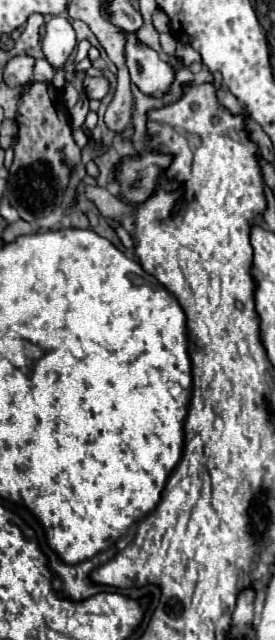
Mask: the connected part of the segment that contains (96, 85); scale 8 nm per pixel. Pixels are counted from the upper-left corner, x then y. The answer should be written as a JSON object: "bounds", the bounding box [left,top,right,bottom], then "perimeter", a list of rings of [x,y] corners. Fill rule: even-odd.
{"bounds":[84,77,110,97],"perimeter":[[[86,77],[84,79],[84,89],[88,97],[106,97],[110,83],[106,77]]]}

